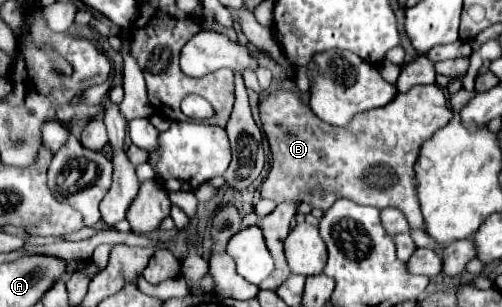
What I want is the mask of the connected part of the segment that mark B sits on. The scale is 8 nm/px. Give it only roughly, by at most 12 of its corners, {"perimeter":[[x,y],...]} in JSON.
{"perimeter":[[439,85],[349,127],[297,93],[259,101],[261,187],[327,211],[347,197],[425,231],[413,167],[453,117]]}

